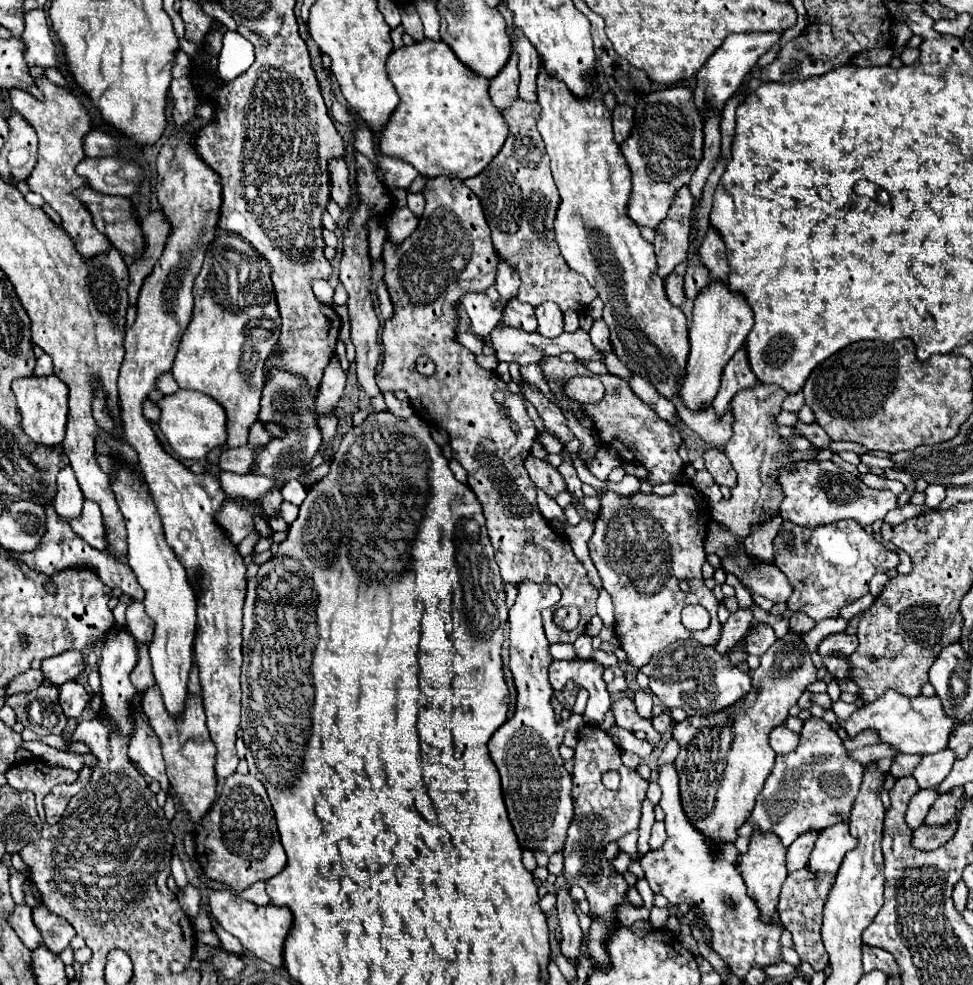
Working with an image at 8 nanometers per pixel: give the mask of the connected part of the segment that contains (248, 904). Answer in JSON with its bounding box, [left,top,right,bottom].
[208,889,292,967]

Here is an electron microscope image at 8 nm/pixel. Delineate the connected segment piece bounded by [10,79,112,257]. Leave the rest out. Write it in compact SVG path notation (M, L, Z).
M38 79L36 85L44 93L44 97L46 97L44 101L34 99L32 95L28 95L28 91L20 91L20 89L10 91L14 111L20 113L24 119L28 119L28 123L36 129L38 139L40 139L38 163L28 177L30 191L40 193L44 197L44 201L62 217L62 227L72 237L76 249L84 257L106 255L106 253L110 253L112 243L108 241L106 235L102 235L94 227L90 211L74 195L76 189L88 185L88 181L84 177L76 175L76 165L86 157L84 155L84 135L88 135L88 131L92 129L92 117L74 91L62 89L48 79Z

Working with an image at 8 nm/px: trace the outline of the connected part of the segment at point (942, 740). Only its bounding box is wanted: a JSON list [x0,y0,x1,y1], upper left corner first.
[840,691,954,755]

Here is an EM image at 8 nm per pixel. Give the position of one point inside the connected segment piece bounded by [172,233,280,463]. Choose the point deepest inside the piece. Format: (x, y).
(222, 352)

